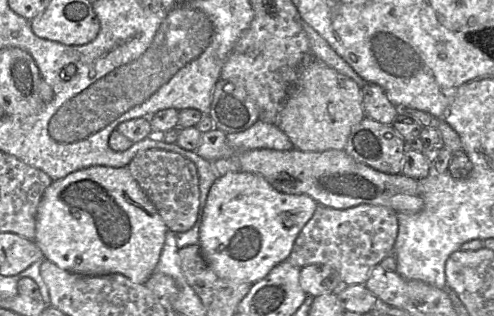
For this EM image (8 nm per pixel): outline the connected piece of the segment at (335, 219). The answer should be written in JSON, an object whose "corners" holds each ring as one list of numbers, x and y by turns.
{"corners":[[318,204,313,216,297,236,287,260,298,268,311,264,326,264,339,273,341,286,362,285,367,281,370,271,393,253,397,233,397,213,387,207,360,204,339,210]]}

